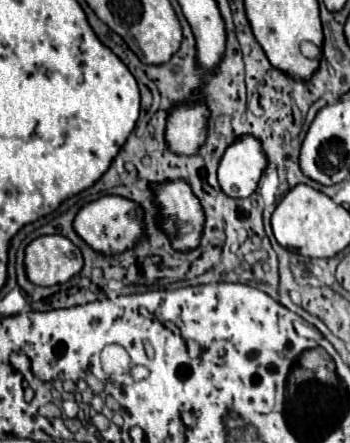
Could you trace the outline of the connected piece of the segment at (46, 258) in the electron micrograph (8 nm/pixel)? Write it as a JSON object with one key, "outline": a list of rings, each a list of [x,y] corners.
{"outline":[[[39,236],[25,248],[25,272],[37,286],[63,284],[81,268],[81,252],[65,236]]]}

